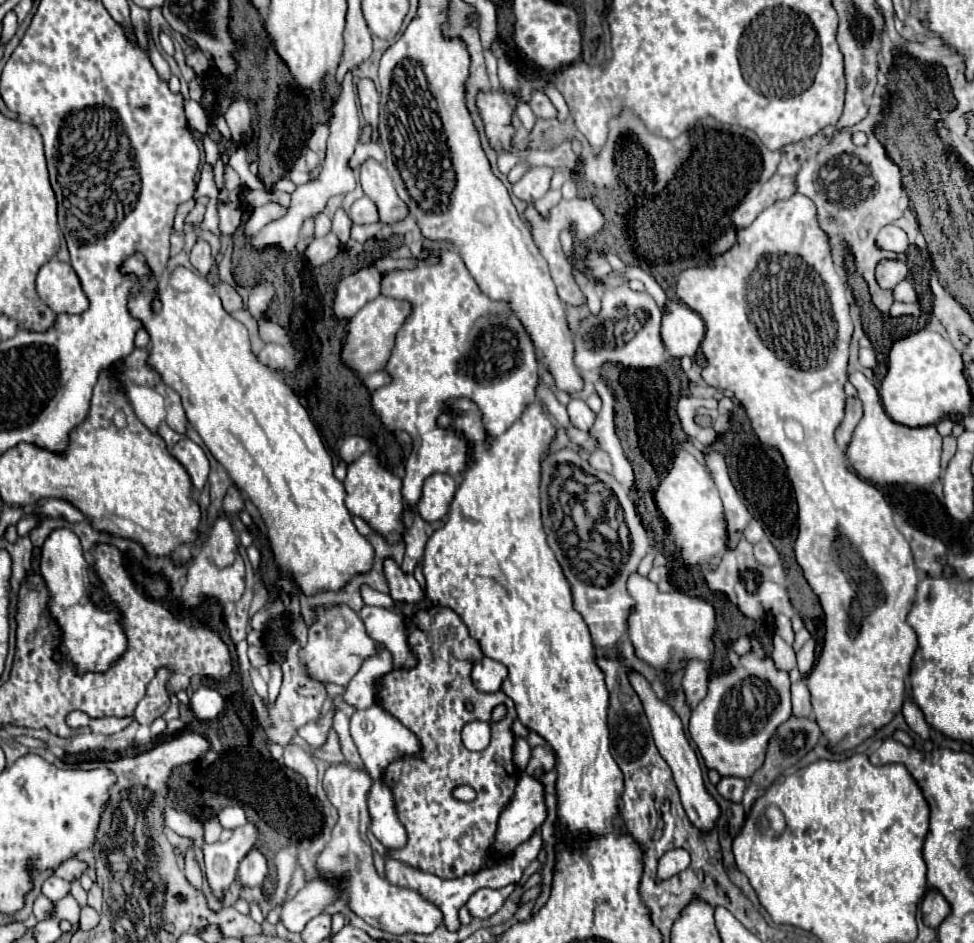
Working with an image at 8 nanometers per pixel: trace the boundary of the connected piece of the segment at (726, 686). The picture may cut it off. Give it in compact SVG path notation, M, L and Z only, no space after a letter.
M752 638L752 646L754 652L742 656L740 666L708 682L708 694L692 710L688 726L706 768L716 770L720 776L744 780L762 766L768 740L776 728L792 716L788 672L778 670L772 658L762 660L764 652L756 638Z

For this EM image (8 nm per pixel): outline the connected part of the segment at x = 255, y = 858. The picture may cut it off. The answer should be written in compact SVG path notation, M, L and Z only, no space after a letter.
M254 848L250 854L240 862L238 878L244 886L262 886L264 878L268 874L268 862L266 858Z

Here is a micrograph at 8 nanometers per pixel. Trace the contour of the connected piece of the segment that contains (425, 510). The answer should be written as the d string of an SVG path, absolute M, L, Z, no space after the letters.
M432 474L424 482L422 498L416 504L418 514L426 522L442 520L448 514L448 506L456 494L456 480L448 474Z

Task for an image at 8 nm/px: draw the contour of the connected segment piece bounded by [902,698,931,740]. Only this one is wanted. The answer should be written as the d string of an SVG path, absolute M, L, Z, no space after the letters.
M908 698L906 702L904 702L904 708L902 708L902 714L904 714L904 718L906 718L906 722L908 722L908 726L920 736L920 738L924 738L924 740L930 740L930 732L931 728L926 724L926 720L924 720L924 716L922 716L922 712L920 712L920 708Z

